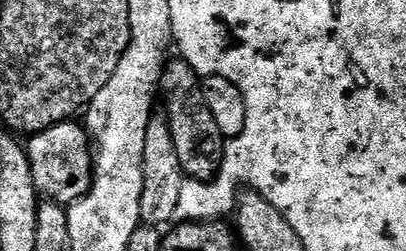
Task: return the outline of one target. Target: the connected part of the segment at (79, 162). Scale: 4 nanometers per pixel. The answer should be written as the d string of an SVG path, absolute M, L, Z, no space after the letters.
M79 122L59 123L50 129L38 132L27 140L26 150L32 180L37 192L45 200L61 205L71 205L92 188L94 151L90 146L87 130Z

